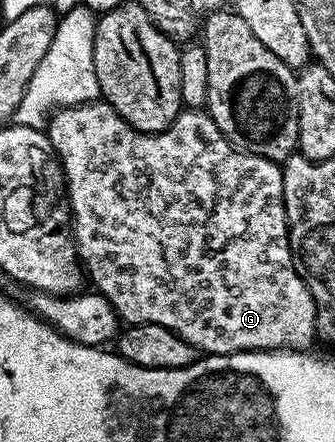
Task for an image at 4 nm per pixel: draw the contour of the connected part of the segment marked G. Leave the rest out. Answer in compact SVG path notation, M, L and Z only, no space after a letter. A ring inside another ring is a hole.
M96 100L94 102L82 102L76 106L64 106L61 110L56 110L51 115L46 127L45 133L47 138L53 144L55 153L59 156L59 164L63 168L63 180L67 184L67 204L71 207L71 229L75 235L75 248L79 252L79 261L83 263L83 269L86 277L89 279L98 293L105 296L105 300L109 300L109 304L113 304L113 308L119 313L120 319L124 323L136 326L137 324L161 324L165 328L169 328L177 336L181 336L181 340L185 340L190 346L195 347L196 351L208 354L234 354L237 350L302 350L306 351L311 341L316 341L315 333L315 301L309 292L309 288L303 283L303 278L295 270L295 261L291 255L291 241L287 235L287 213L283 207L283 168L282 165L273 160L269 160L265 156L257 156L256 154L247 154L243 150L238 150L233 143L227 139L221 132L221 128L217 128L217 124L203 108L184 108L180 110L177 120L173 120L173 124L169 129L161 131L159 134L143 134L140 130L135 130L128 122L116 112L108 102Z

